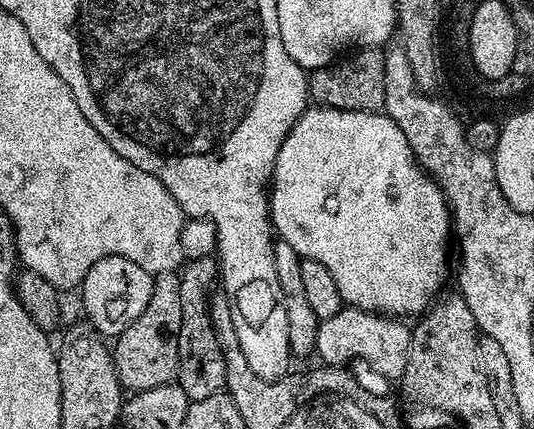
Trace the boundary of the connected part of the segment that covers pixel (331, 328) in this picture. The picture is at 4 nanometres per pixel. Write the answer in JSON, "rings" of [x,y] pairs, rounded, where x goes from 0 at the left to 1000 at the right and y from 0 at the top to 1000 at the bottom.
{"rings":[[[642,718],[629,727],[629,737],[601,744],[596,753],[596,802],[592,825],[612,853],[648,853],[661,834],[672,834],[687,844],[715,881],[751,883],[753,869],[760,865],[764,848],[764,811],[768,809],[770,762],[758,748],[728,739],[721,732],[699,732],[687,723],[665,723]]]}

